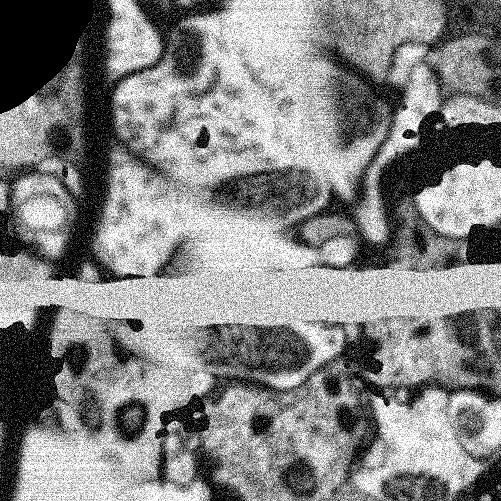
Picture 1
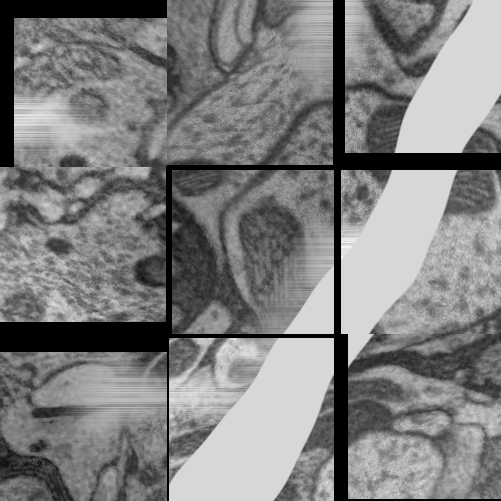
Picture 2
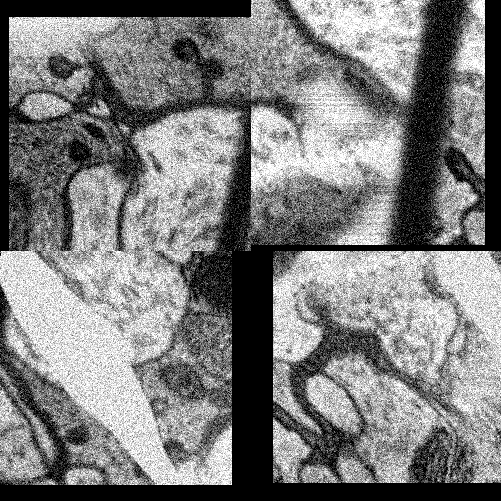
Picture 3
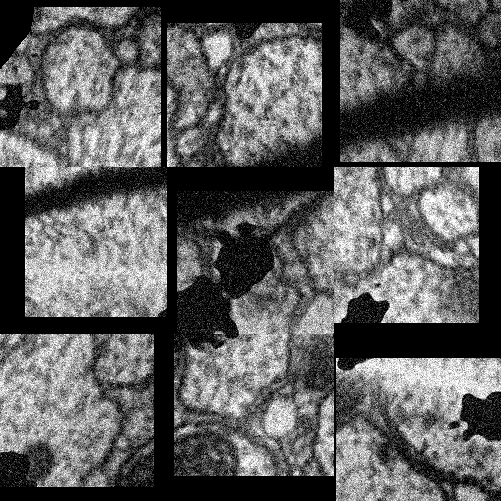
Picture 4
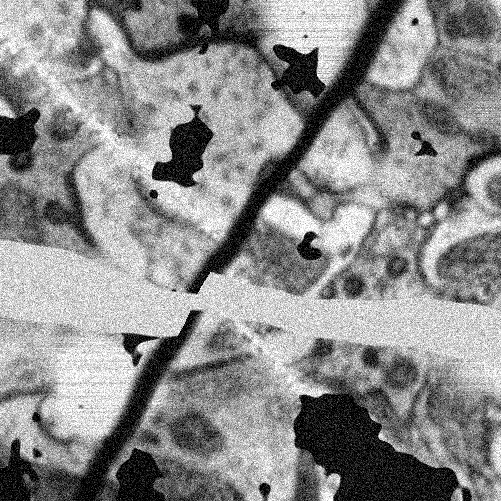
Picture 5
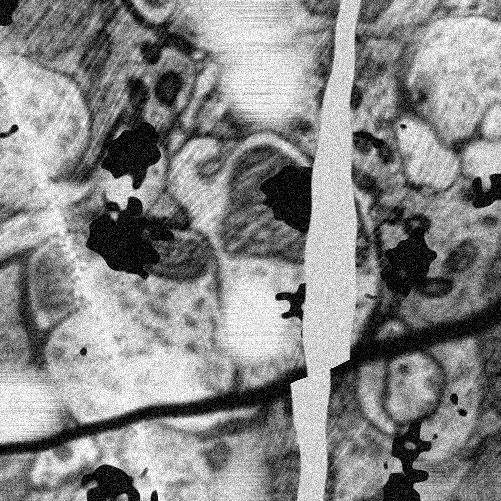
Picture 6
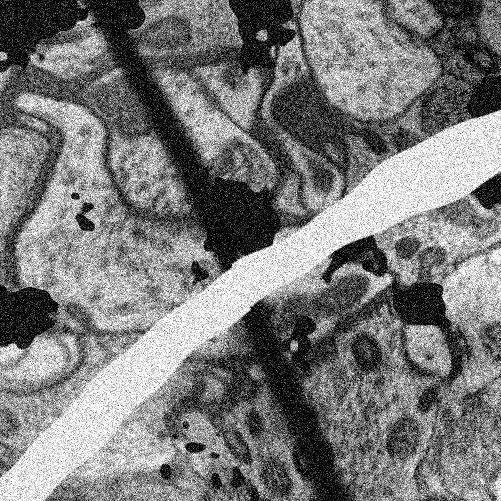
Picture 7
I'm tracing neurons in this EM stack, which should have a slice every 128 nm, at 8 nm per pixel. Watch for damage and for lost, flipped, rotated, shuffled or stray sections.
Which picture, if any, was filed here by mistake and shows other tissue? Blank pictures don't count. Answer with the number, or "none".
4

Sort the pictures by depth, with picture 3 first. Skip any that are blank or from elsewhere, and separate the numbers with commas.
3, 5, 6, 1, 7, 2

